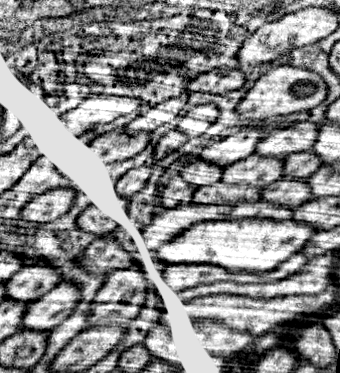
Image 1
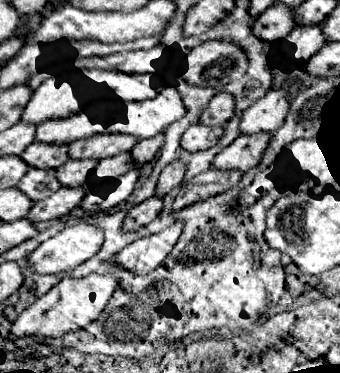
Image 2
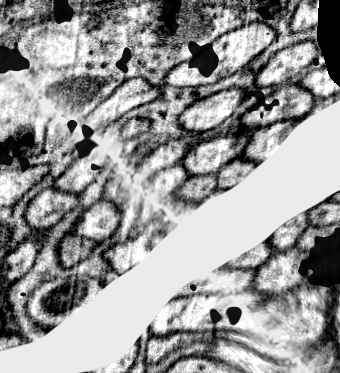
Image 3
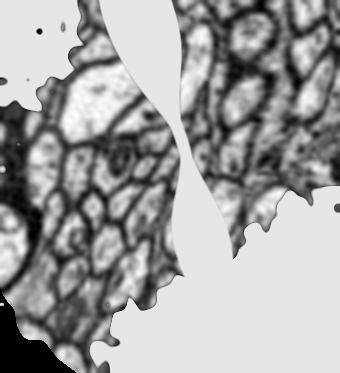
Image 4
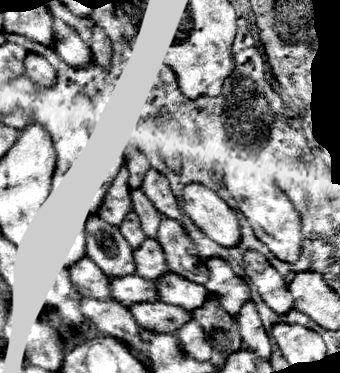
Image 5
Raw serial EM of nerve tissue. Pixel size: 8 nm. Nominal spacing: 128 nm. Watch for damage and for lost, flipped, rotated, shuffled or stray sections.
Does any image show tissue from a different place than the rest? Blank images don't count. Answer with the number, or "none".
none

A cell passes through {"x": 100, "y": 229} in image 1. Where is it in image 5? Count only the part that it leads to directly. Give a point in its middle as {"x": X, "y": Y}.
{"x": 8, "y": 60}

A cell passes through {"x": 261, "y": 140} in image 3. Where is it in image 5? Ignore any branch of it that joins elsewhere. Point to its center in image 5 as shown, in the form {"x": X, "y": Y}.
{"x": 172, "y": 289}

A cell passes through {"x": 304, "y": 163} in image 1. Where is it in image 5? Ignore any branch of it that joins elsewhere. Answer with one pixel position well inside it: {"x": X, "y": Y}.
{"x": 148, "y": 259}

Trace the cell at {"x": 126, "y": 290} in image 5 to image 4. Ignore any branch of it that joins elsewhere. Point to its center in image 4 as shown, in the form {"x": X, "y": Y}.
{"x": 92, "y": 205}

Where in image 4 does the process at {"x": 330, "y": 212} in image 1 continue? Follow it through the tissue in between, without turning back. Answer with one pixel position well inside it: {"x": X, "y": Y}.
{"x": 73, "y": 181}

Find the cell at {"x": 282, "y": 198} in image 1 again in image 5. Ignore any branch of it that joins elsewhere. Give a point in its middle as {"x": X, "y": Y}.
{"x": 107, "y": 247}

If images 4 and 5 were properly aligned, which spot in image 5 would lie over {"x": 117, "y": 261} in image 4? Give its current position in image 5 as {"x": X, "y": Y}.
{"x": 219, "y": 300}

